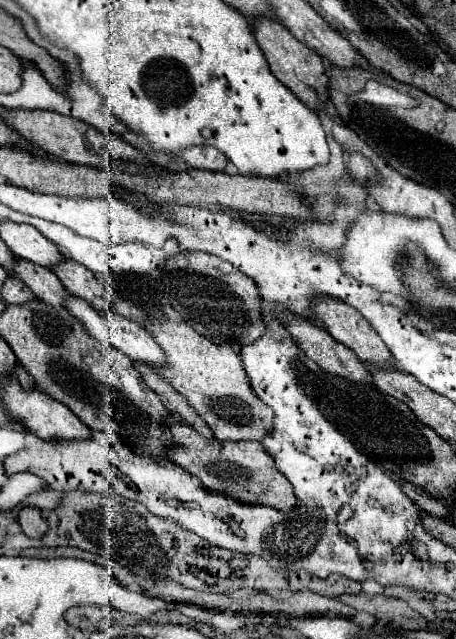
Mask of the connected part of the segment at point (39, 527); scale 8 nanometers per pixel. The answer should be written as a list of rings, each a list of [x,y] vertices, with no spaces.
[[[24,507],[18,515],[18,521],[20,521],[20,527],[22,531],[32,537],[32,539],[42,539],[48,531],[48,523],[44,521],[40,509],[32,509],[32,507]]]

